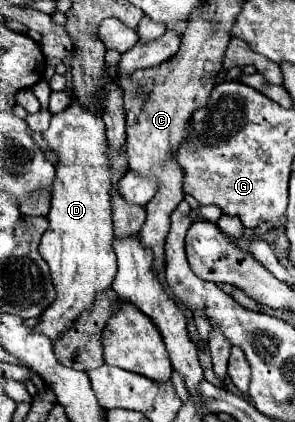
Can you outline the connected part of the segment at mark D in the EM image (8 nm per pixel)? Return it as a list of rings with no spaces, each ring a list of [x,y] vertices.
[[[99,92],[99,116],[95,116],[93,112],[87,112],[77,100],[73,100],[71,108],[65,108],[63,112],[51,116],[51,124],[43,132],[49,150],[53,150],[59,156],[59,168],[55,172],[51,210],[47,214],[49,230],[41,238],[39,252],[51,268],[51,278],[57,290],[57,298],[55,304],[47,308],[47,312],[43,312],[43,318],[35,326],[35,330],[43,332],[51,340],[55,340],[59,332],[65,332],[71,326],[71,320],[75,320],[75,316],[79,316],[83,308],[91,308],[91,300],[95,300],[95,292],[109,288],[117,274],[117,260],[111,248],[111,240],[115,236],[111,222],[111,196],[109,196],[111,186],[107,176],[107,136],[105,136],[105,124],[101,120],[101,104],[103,104],[103,92]]]

